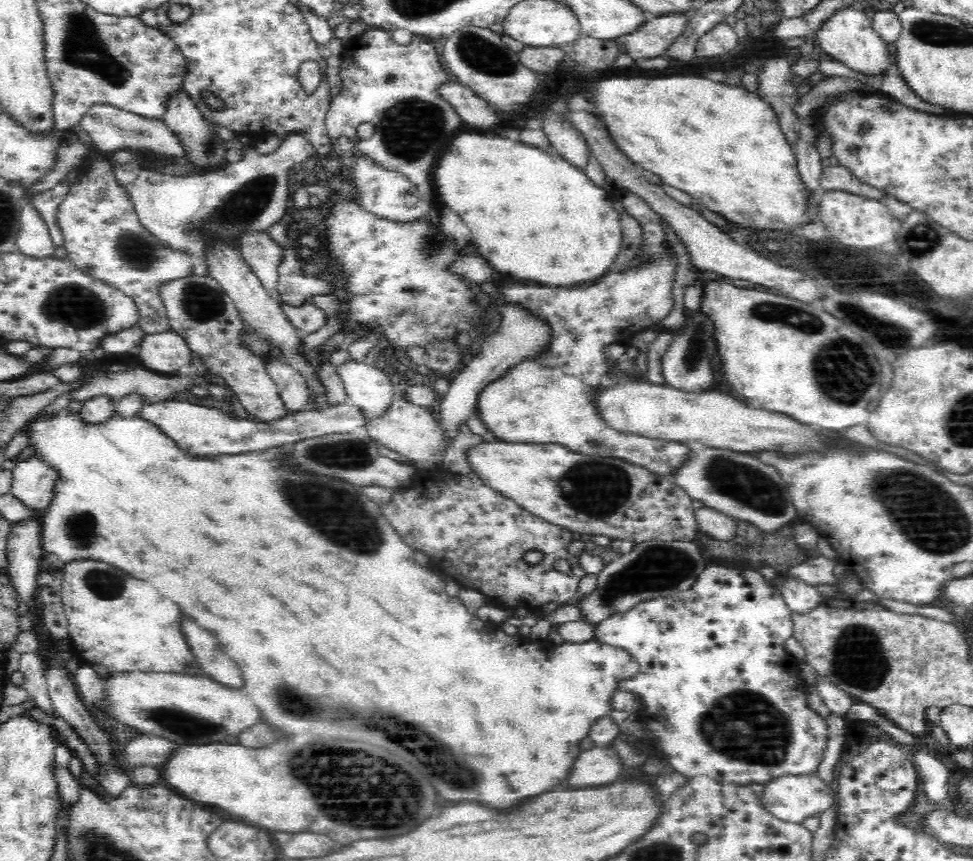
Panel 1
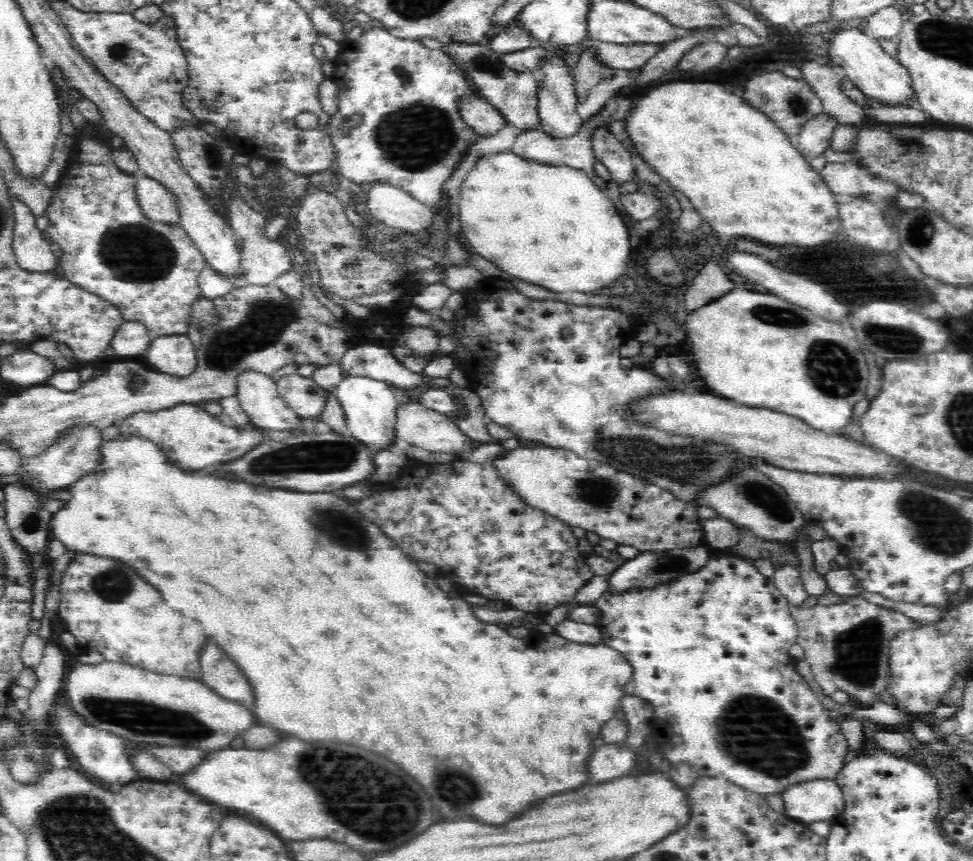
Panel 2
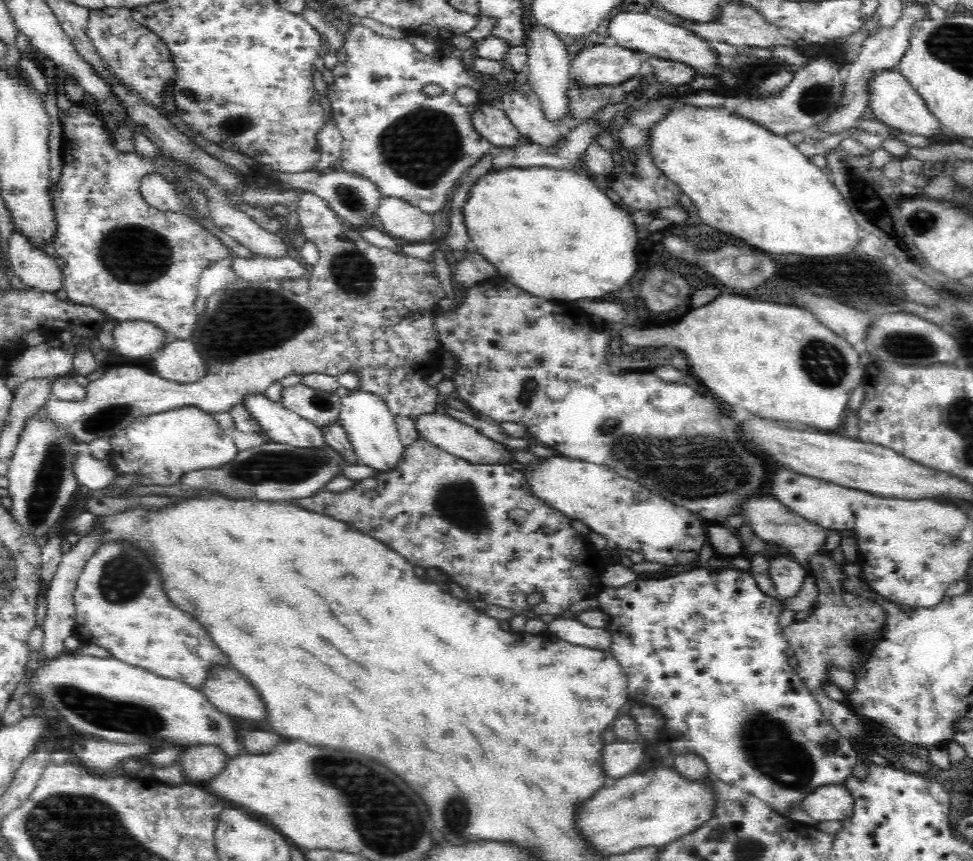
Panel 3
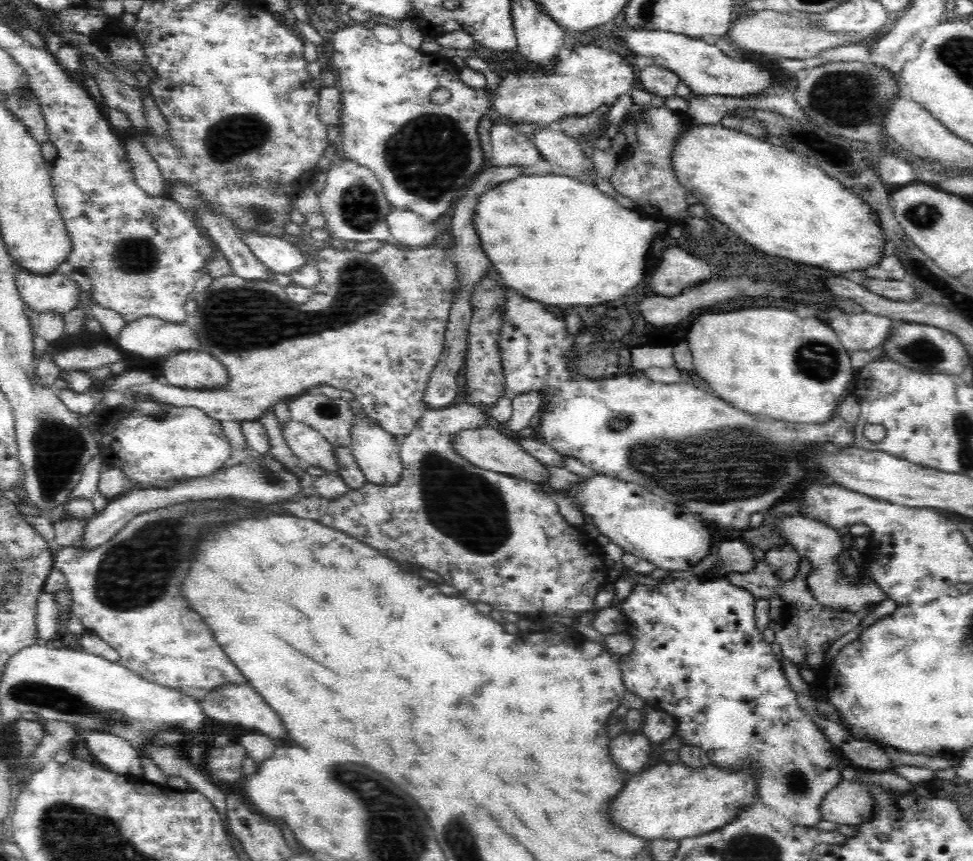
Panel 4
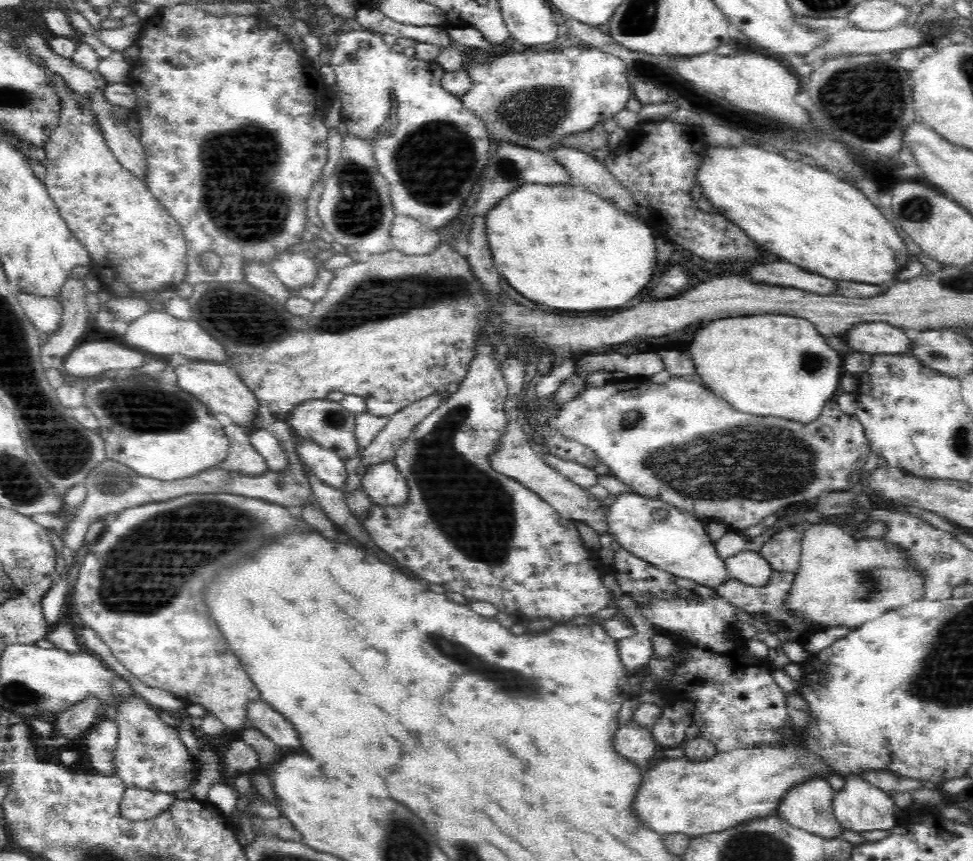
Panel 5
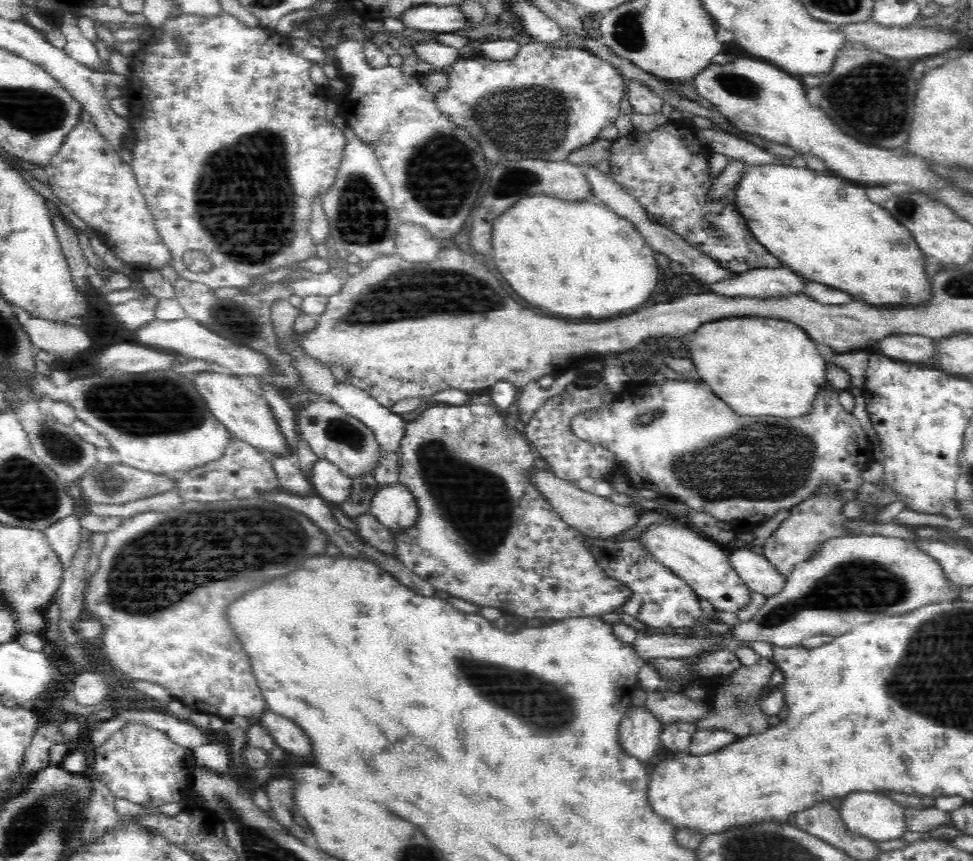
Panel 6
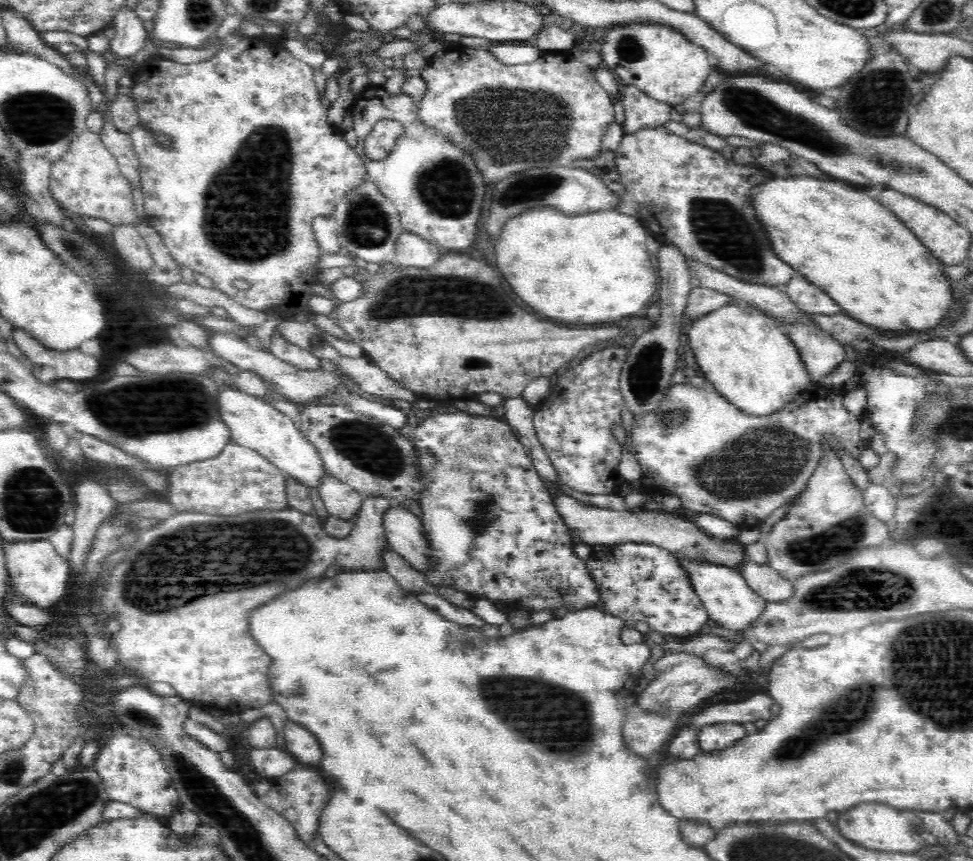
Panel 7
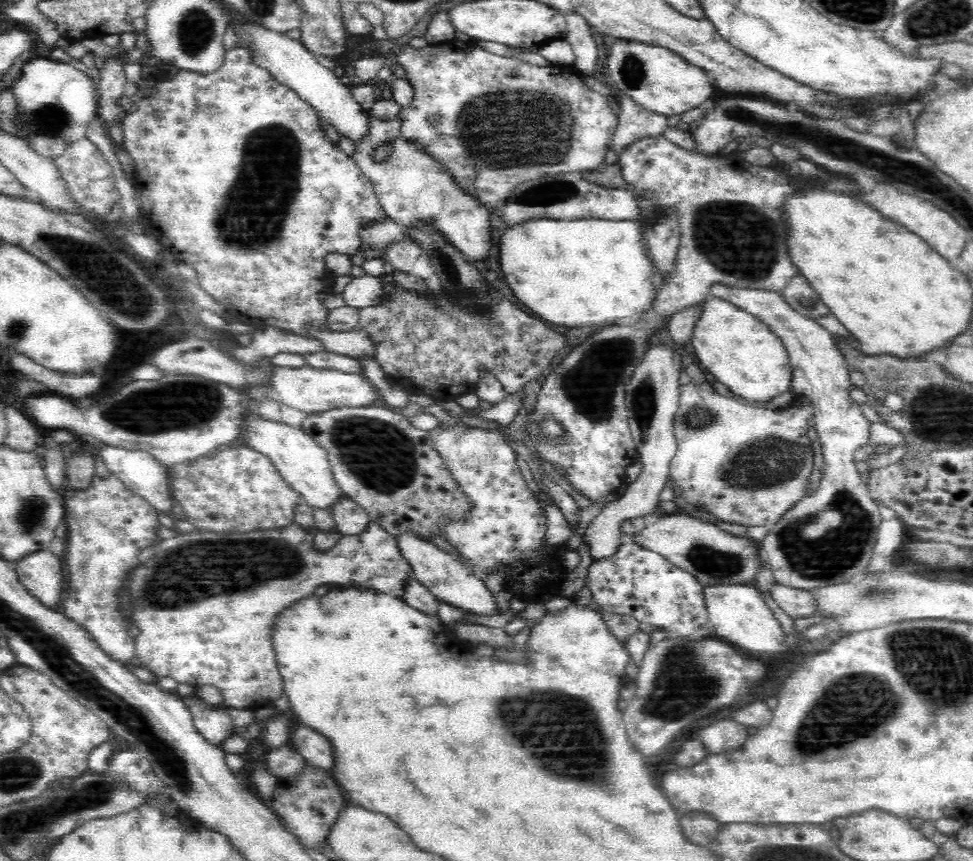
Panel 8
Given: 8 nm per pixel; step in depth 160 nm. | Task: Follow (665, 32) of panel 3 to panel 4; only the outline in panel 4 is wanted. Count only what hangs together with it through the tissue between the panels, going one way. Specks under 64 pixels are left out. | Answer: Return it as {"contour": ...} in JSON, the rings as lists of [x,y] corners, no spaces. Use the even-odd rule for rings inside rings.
{"contour":[[[632,31],[621,39],[629,55],[639,57],[646,62],[662,68],[668,68],[678,75],[682,82],[696,94],[722,94],[732,98],[764,98],[764,94],[776,80],[774,74],[762,68],[756,62],[736,62],[728,58],[716,45],[702,40],[686,38],[682,35],[670,33]]]}

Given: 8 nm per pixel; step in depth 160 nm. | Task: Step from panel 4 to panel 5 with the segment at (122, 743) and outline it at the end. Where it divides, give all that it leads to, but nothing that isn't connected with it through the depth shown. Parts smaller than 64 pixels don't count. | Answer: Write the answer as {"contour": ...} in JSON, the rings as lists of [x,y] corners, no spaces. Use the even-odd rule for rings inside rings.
{"contour":[[[99,720],[88,731],[87,747],[90,748],[91,765],[98,773],[112,776],[117,773],[114,752],[118,741],[118,726],[113,720]],[[138,789],[124,795],[120,802],[120,813],[130,820],[146,820],[155,817],[173,806],[172,793],[152,789]]]}

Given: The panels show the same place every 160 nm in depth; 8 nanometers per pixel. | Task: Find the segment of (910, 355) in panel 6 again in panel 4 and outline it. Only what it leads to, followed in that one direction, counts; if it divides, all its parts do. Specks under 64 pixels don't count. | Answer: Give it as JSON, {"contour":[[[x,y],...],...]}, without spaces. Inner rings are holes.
{"contour":[[[866,311],[833,316],[827,323],[837,332],[846,350],[870,350],[881,346],[895,321]]]}

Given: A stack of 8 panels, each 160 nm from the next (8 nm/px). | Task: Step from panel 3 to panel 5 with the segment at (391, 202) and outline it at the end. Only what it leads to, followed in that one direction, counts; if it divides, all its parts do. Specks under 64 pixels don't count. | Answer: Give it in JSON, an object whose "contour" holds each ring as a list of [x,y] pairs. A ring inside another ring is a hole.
{"contour":[[[409,216],[394,217],[390,238],[393,248],[408,255],[427,255],[438,247],[438,233]]]}

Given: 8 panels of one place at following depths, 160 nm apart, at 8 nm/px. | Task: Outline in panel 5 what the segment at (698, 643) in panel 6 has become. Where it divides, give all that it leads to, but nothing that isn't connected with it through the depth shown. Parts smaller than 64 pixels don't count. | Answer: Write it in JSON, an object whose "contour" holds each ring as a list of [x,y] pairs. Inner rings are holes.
{"contour":[[[623,595],[618,602],[619,609],[625,612],[634,627],[636,634],[630,638],[619,640],[619,657],[623,661],[625,670],[634,674],[654,655],[654,646],[650,637],[656,634],[653,624],[640,613],[638,603],[628,595]]]}

